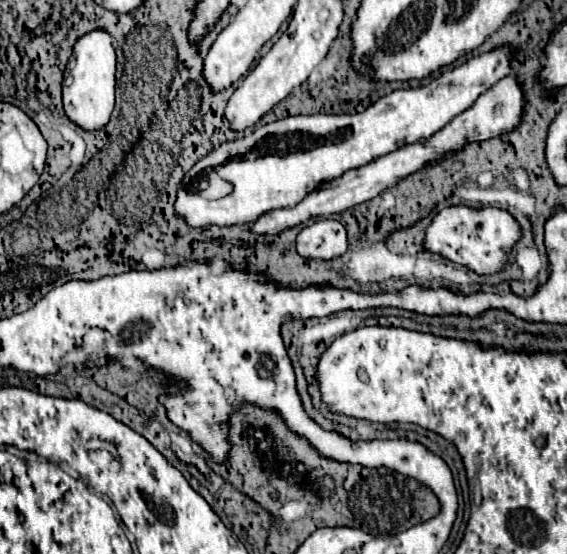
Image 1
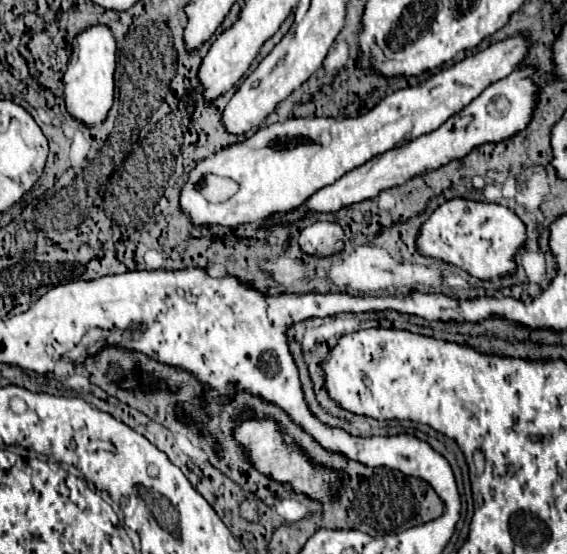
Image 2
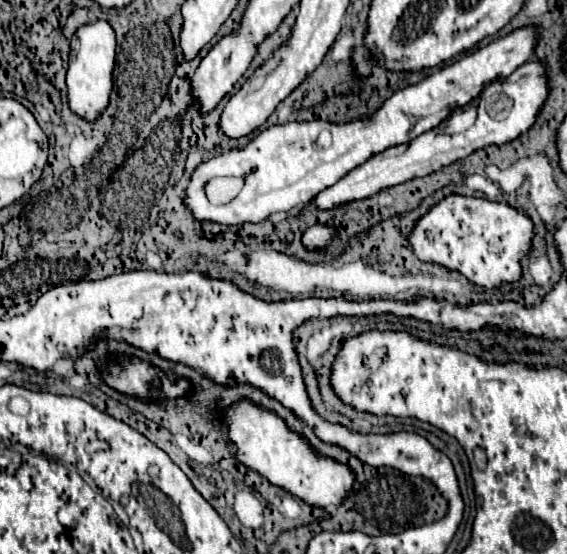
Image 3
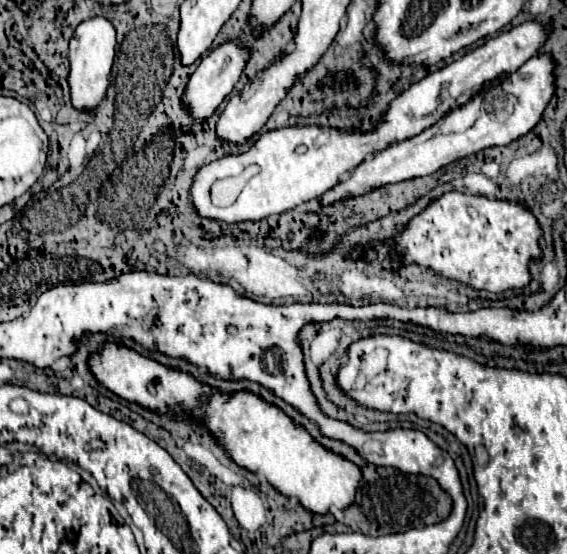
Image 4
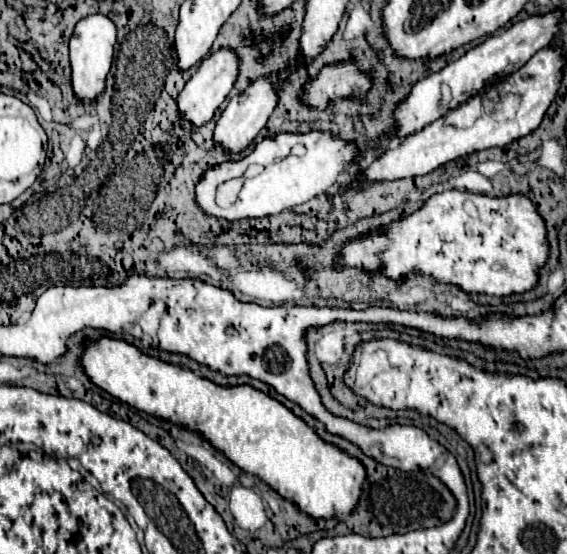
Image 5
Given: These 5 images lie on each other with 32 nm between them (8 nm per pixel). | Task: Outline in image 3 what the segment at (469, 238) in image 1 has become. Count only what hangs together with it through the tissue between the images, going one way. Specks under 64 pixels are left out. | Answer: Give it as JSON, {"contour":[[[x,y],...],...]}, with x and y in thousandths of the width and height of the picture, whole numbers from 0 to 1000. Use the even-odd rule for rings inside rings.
{"contour":[[[794,350],[730,401],[720,440],[737,469],[808,491],[840,516],[871,523],[921,505],[921,469],[942,451],[938,430],[942,401],[917,379],[857,357]]]}

